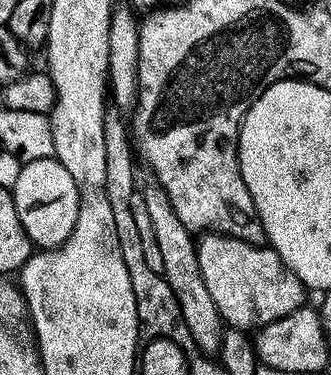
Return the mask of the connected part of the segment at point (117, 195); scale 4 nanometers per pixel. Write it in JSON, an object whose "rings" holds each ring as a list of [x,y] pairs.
{"rings":[[[109,107],[105,110],[105,118],[103,119],[103,134],[104,134],[104,150],[106,152],[106,165],[107,165],[107,200],[111,203],[111,212],[115,215],[115,231],[119,235],[119,251],[123,251],[123,263],[127,263],[127,275],[131,275],[131,288],[135,291],[135,307],[139,311],[139,319],[143,319],[143,317],[147,317],[147,315],[175,315],[175,307],[179,307],[179,303],[175,303],[175,295],[171,291],[171,287],[165,282],[164,277],[161,276],[160,273],[156,273],[155,271],[151,271],[151,266],[147,264],[147,258],[143,252],[143,246],[141,242],[141,237],[139,235],[139,231],[137,230],[137,226],[135,224],[135,215],[131,215],[131,199],[135,195],[135,189],[133,189],[133,157],[135,161],[135,155],[131,146],[131,135],[127,130],[127,125],[121,122],[122,114],[118,112],[116,108]]]}

